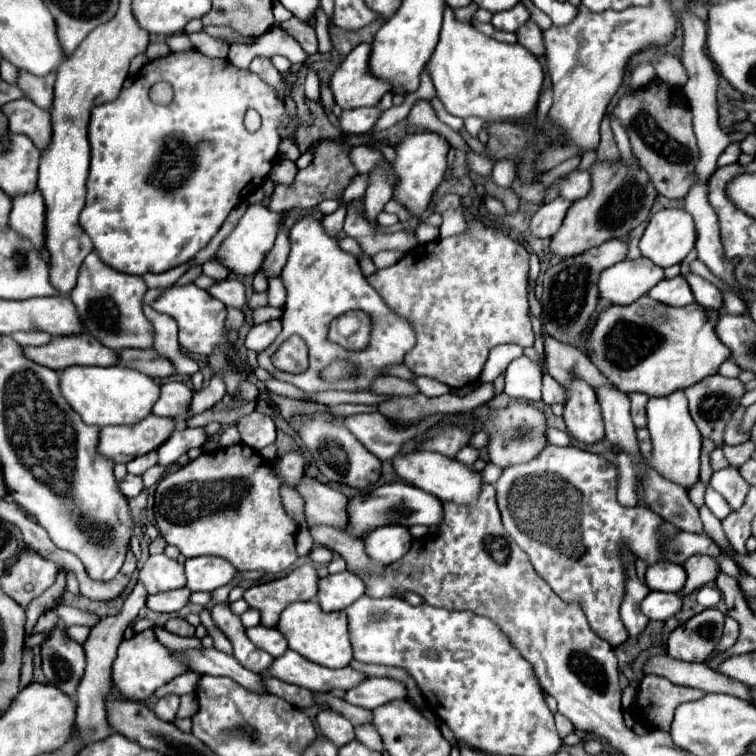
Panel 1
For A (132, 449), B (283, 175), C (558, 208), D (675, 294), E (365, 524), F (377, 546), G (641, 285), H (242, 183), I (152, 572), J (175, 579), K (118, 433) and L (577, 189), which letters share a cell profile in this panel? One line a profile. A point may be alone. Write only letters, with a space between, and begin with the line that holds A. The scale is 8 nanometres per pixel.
A K
B
C
D
E
F
G
H
I J
L

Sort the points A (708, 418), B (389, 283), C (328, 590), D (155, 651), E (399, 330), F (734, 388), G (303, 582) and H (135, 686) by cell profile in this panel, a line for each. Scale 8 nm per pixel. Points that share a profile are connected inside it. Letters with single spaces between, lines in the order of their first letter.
A F
B
C
D H
E
G

